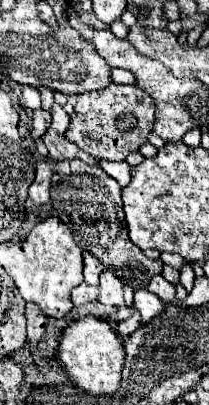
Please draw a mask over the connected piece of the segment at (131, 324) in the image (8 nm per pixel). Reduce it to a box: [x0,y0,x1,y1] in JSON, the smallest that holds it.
[115,313,143,337]

